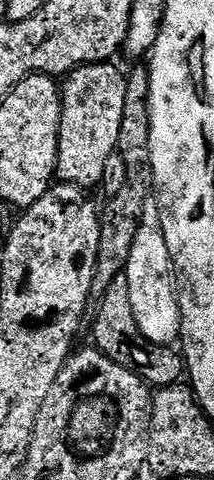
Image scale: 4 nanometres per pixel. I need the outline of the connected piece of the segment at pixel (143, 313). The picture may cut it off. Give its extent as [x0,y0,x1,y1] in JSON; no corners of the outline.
[124,226,182,345]

